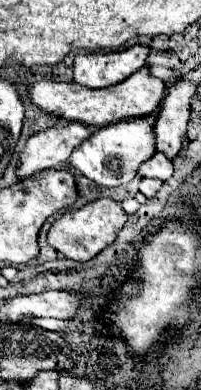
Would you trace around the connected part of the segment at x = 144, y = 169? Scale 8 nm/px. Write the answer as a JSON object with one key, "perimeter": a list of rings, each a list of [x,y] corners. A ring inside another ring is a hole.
{"perimeter":[[[155,152],[147,162],[141,164],[139,176],[141,178],[159,178],[159,180],[169,180],[173,174],[173,164],[167,156]]]}

